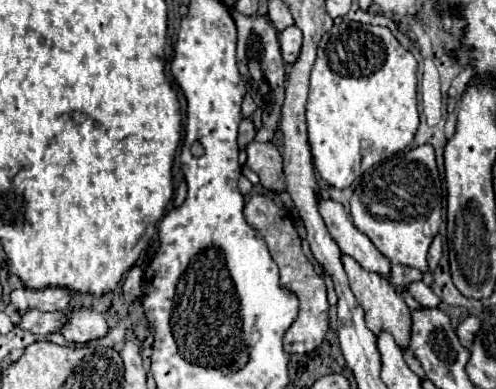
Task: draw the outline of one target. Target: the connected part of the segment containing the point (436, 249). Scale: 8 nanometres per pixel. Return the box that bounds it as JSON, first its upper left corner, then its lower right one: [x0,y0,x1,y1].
[427,234,443,268]

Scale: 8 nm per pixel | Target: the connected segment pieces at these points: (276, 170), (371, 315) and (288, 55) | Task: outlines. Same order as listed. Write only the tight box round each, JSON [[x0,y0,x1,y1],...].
[[247,140,285,190],[343,256,413,350],[279,26,301,64]]

